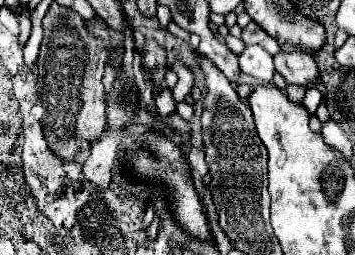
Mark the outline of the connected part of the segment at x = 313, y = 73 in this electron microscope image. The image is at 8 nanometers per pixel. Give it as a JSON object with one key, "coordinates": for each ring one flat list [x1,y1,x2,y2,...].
{"coordinates":[[303,48,279,50,275,54,275,70,287,80,287,84,307,86,311,80,319,78,311,52,305,52]]}

